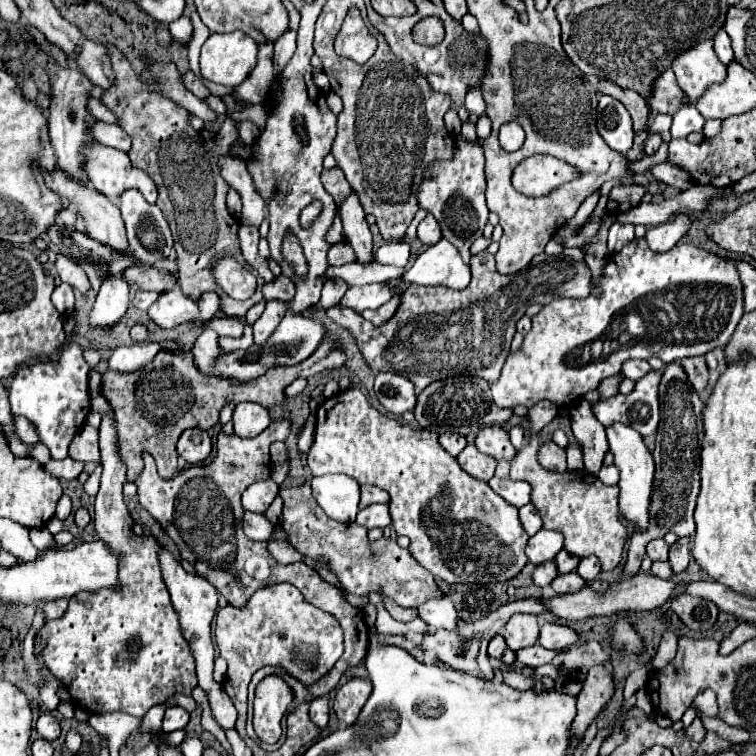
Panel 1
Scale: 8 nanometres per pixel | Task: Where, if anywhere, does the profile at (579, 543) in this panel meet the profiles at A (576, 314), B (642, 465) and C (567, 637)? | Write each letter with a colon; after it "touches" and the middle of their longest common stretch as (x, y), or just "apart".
A: touches (546, 400)
B: touches (618, 500)
C: apart

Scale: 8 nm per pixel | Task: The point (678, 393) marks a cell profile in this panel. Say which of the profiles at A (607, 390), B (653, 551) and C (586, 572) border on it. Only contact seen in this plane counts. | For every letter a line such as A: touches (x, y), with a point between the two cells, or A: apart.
A: apart
B: touches (652, 540)
C: apart

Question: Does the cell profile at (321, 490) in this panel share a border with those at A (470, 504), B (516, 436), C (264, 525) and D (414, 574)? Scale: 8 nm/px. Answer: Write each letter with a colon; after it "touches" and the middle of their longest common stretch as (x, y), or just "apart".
A: touches (340, 473)
B: apart
C: apart
D: touches (324, 511)

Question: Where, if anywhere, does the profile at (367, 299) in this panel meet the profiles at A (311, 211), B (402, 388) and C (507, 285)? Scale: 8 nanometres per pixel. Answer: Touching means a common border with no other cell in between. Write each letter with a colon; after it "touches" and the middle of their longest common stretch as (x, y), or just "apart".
A: apart
B: apart
C: touches (349, 307)

